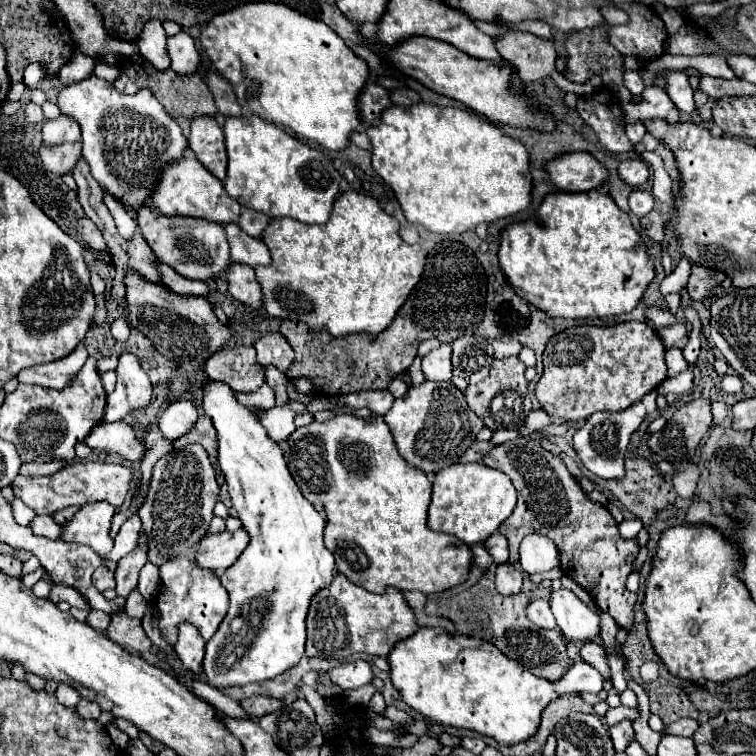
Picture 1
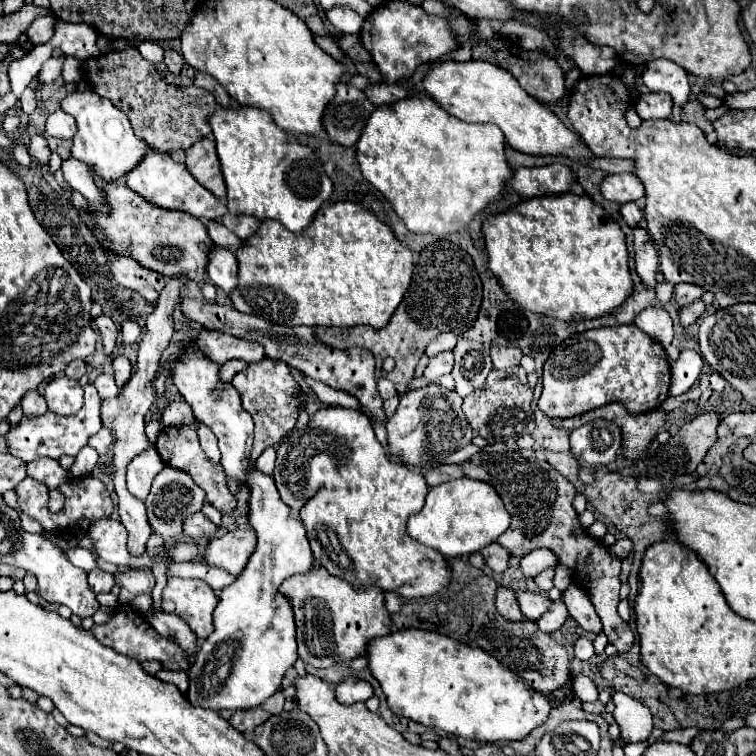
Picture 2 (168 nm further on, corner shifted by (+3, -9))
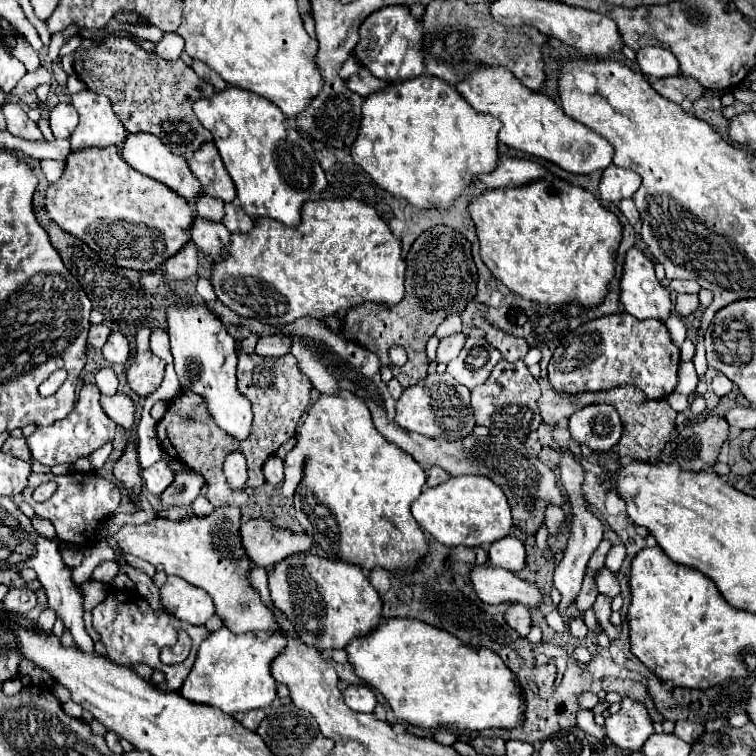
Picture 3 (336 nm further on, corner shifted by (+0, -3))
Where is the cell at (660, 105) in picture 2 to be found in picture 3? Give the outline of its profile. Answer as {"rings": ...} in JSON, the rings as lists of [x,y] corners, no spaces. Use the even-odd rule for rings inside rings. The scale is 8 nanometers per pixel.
{"rings":[[[676,75],[676,77],[664,77],[664,79],[656,79],[652,83],[652,87],[656,89],[656,93],[660,93],[662,97],[674,101],[674,103],[682,103],[686,97],[690,101],[696,101],[704,95],[706,87],[702,87],[696,79],[686,77],[686,75]]]}

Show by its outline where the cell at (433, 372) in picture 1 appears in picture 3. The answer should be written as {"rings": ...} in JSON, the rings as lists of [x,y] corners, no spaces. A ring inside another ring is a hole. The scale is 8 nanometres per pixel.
{"rings":[[[456,333],[456,335],[440,339],[436,361],[438,363],[450,363],[452,359],[456,359],[460,349],[464,347],[464,341],[466,341],[466,333]]]}

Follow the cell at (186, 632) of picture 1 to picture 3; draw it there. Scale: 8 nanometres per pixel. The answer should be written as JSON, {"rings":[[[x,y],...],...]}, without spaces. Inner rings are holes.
{"rings":[[[116,549],[116,563],[120,567],[122,573],[126,573],[130,577],[130,581],[136,585],[136,591],[146,597],[146,601],[150,601],[150,605],[154,605],[154,609],[162,609],[160,601],[158,601],[158,587],[154,585],[154,581],[142,571],[142,569],[136,569],[132,565],[128,565],[124,561],[124,555],[120,555],[120,551]]]}

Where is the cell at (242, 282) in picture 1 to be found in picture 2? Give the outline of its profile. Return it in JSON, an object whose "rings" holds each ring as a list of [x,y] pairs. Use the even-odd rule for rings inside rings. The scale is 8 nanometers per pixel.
{"rings":[[[215,247],[211,251],[207,275],[215,287],[219,287],[227,295],[231,295],[231,291],[237,289],[237,259],[235,259],[233,251]]]}

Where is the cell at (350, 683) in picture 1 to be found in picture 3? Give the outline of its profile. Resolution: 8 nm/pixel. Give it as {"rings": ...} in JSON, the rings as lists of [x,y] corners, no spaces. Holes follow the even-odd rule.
{"rings":[[[358,685],[346,687],[344,701],[352,711],[360,711],[360,713],[372,713],[376,707],[376,695],[370,687],[358,687]]]}

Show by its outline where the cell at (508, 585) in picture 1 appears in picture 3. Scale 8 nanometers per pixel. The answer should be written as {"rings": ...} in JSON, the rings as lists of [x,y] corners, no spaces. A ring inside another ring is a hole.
{"rings":[[[512,603],[504,615],[506,623],[520,635],[520,637],[526,637],[530,633],[530,615],[528,615],[528,609],[526,605],[520,605],[520,603]]]}

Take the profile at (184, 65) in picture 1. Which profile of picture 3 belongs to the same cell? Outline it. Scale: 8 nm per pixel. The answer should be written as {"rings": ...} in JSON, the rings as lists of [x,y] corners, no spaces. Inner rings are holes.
{"rings":[[[164,33],[162,39],[156,43],[156,53],[162,59],[178,59],[184,51],[184,41],[178,33]]]}

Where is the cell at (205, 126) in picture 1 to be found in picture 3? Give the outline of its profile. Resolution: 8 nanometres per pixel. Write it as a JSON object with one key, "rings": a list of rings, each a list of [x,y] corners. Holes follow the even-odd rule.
{"rings":[[[214,143],[202,145],[198,153],[190,159],[190,171],[200,181],[202,191],[210,197],[218,197],[222,201],[234,201],[234,183],[230,181],[230,175],[226,173],[222,159],[218,157],[218,151],[214,149]]]}

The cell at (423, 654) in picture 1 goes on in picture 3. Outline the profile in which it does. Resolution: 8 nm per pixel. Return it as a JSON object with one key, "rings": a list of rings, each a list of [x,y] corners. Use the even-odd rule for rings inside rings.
{"rings":[[[384,619],[374,631],[362,635],[362,637],[356,637],[352,639],[348,645],[346,645],[346,653],[348,653],[348,663],[354,665],[354,673],[366,681],[368,685],[372,685],[374,689],[378,689],[386,701],[390,703],[394,715],[400,719],[400,721],[406,721],[410,725],[416,725],[416,727],[424,727],[424,729],[432,729],[432,727],[450,727],[450,729],[460,729],[460,731],[482,731],[482,729],[488,729],[488,727],[518,727],[522,725],[522,693],[518,693],[518,685],[514,681],[514,675],[510,673],[510,669],[506,669],[504,661],[488,651],[488,649],[480,649],[480,651],[474,651],[474,649],[468,649],[464,647],[454,635],[446,633],[444,629],[436,629],[428,623],[422,623],[422,621],[416,621],[416,619]]]}

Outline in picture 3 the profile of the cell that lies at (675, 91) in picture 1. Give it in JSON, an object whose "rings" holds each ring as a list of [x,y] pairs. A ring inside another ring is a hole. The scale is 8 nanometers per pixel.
{"rings":[[[642,47],[636,53],[636,61],[640,65],[640,71],[648,77],[672,77],[678,75],[678,59],[662,47]]]}

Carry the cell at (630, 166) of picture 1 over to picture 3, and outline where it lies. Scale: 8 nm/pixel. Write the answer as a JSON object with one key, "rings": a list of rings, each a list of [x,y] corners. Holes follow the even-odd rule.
{"rings":[[[610,165],[600,179],[598,191],[602,201],[618,203],[622,199],[630,199],[636,189],[640,187],[640,177],[632,169],[620,169],[616,165]]]}

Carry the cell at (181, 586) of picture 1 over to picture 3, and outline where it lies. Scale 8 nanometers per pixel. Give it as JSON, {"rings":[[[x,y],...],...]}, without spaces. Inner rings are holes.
{"rings":[[[168,577],[168,581],[160,587],[160,601],[168,613],[192,625],[204,625],[214,615],[210,595],[180,577]]]}

